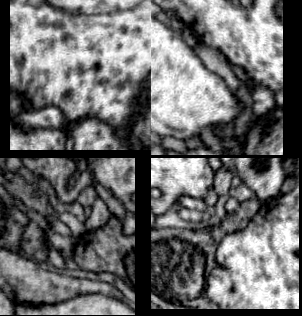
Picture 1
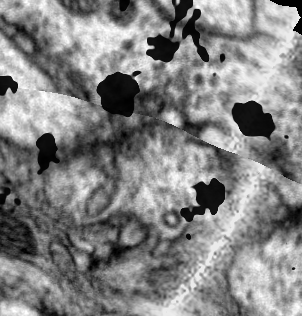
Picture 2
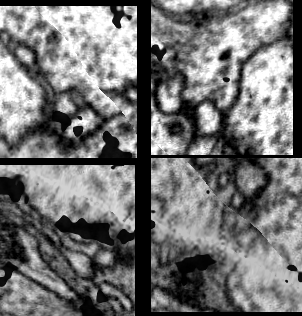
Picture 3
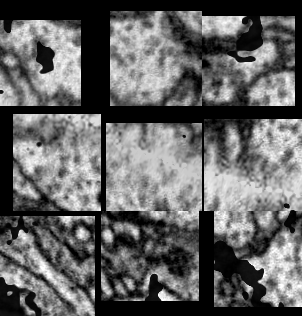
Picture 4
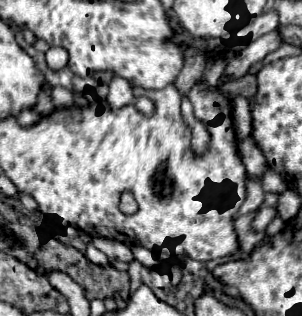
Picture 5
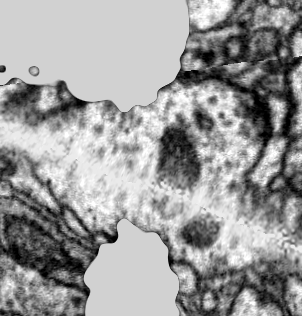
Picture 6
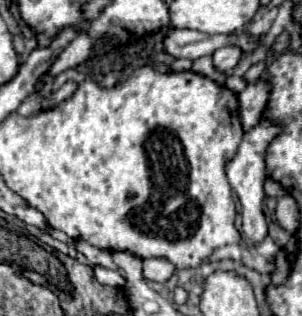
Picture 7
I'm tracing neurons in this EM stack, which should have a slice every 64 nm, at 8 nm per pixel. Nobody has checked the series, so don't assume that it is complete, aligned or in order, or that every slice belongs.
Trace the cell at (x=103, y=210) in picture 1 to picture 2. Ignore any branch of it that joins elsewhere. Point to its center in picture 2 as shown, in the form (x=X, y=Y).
(x=134, y=234)

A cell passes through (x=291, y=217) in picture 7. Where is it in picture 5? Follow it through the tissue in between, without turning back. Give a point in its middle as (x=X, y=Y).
(x=289, y=203)

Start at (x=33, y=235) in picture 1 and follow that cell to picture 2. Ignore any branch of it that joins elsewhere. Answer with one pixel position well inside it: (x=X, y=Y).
(x=65, y=261)

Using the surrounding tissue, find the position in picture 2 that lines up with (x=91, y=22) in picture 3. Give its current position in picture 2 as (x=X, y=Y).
(x=104, y=39)

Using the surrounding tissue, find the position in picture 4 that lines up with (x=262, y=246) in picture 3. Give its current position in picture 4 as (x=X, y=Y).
(x=285, y=237)

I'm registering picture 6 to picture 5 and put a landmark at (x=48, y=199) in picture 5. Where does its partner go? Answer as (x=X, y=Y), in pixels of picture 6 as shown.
(x=82, y=205)

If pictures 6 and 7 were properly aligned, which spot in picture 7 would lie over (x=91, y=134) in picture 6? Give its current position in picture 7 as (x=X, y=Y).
(x=76, y=137)

